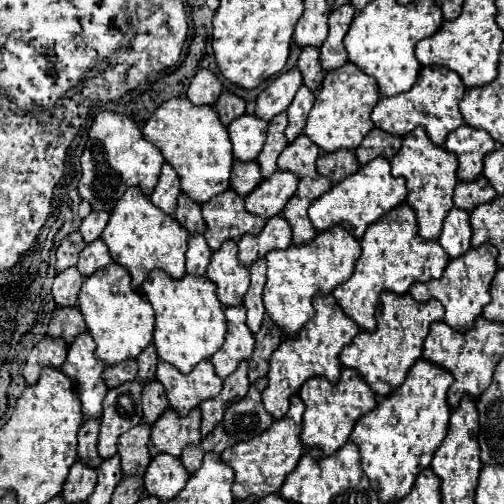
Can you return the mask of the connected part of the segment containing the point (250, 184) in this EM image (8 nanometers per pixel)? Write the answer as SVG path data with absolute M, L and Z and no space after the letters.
M234 161L230 187L236 189L236 193L246 197L260 181L262 181L262 173L260 173L258 161L246 161L246 163L244 161Z

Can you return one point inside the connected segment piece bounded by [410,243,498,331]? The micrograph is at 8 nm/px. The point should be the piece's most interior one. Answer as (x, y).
(463, 289)

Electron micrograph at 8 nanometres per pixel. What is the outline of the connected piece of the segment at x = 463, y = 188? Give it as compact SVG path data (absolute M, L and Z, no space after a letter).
M480 175L474 181L458 181L454 191L454 205L466 211L472 211L476 205L488 203L496 197L496 189L490 185L490 181Z

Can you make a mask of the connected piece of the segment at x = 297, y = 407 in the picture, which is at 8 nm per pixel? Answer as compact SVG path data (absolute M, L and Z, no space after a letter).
M292 395L292 405L288 409L288 413L284 415L284 419L274 421L262 435L258 435L252 441L240 441L228 449L222 451L222 461L228 463L234 473L234 485L232 485L232 493L234 499L246 499L250 495L262 497L270 493L278 493L286 475L296 469L302 453L304 453L304 445L300 439L302 433L302 415L304 415L304 403L300 399L300 395Z

